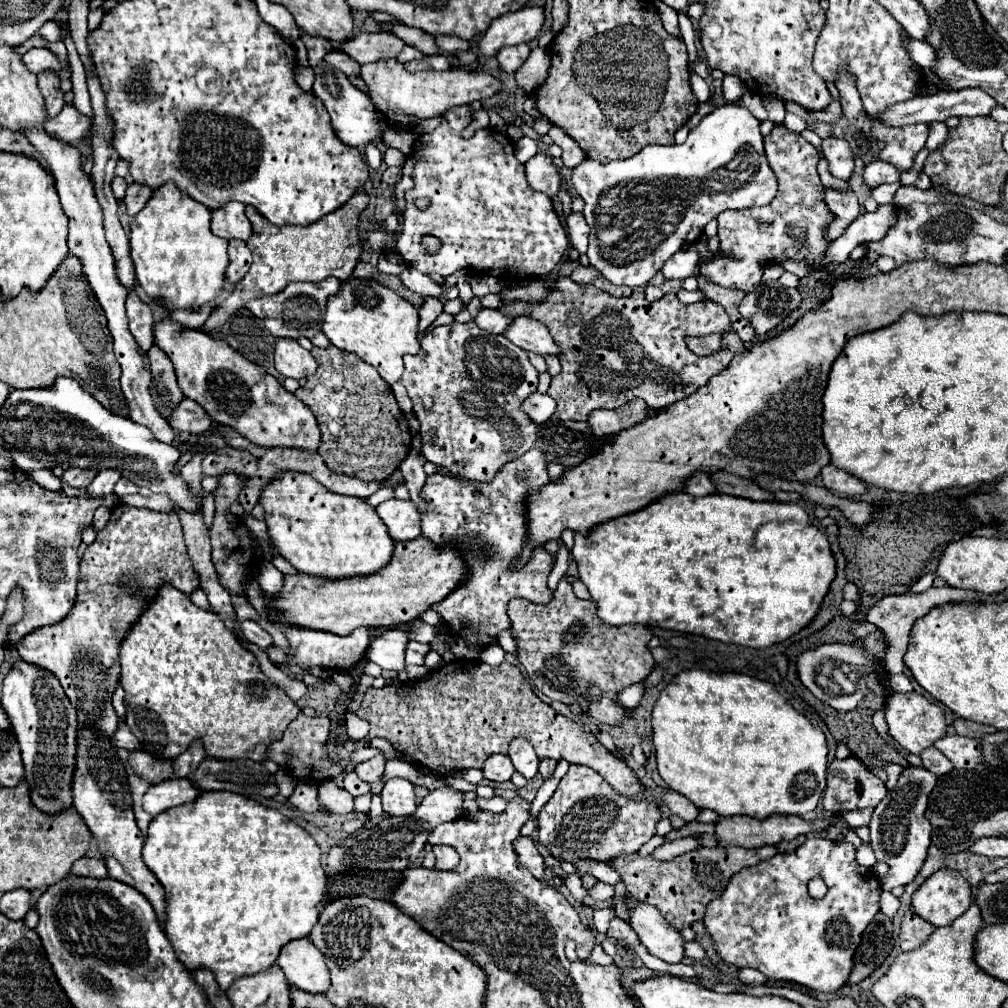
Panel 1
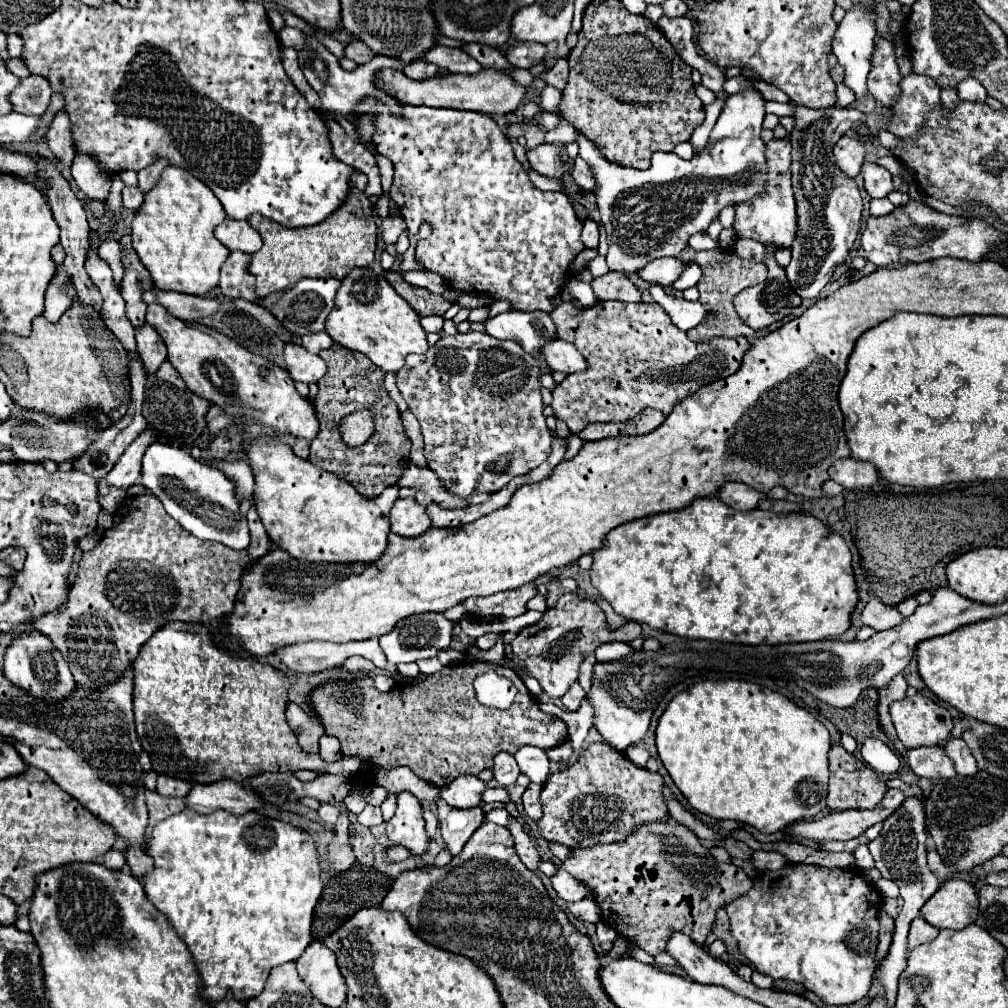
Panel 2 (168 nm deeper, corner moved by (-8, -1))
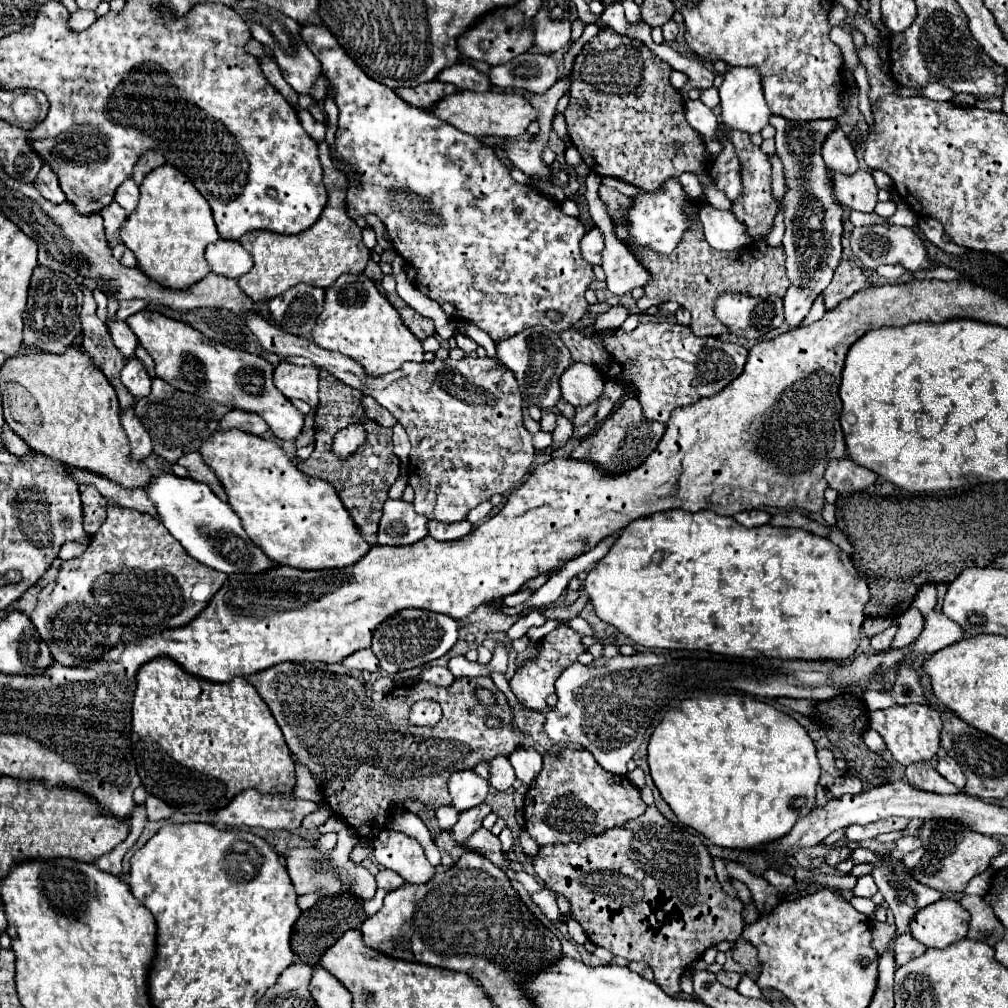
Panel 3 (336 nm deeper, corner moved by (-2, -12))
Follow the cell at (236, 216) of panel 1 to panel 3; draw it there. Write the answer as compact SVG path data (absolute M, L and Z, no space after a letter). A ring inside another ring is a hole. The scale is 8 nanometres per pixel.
M218 240L206 246L206 260L214 274L226 278L240 278L252 268L252 256L234 240Z

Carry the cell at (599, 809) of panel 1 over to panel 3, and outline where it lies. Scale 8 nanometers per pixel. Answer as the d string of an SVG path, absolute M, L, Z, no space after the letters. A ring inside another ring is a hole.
M564 748L558 754L544 754L544 768L526 792L524 818L528 834L538 846L580 842L602 834L608 828L622 826L646 810L638 788L626 776L610 774L594 762L588 750Z

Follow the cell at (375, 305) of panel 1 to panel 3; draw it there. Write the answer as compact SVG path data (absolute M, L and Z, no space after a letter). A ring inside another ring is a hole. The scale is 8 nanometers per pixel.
M344 274L326 288L324 310L312 330L316 346L342 352L360 362L372 376L382 376L400 368L404 362L422 362L424 350L420 340L402 324L398 312L386 300L384 292L364 274Z

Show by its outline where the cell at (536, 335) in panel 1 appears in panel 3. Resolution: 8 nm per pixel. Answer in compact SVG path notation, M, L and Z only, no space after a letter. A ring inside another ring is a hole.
M576 362L572 364L562 376L560 376L560 388L566 402L576 406L588 406L598 400L604 388L604 380L598 372L598 368L592 368L590 364Z

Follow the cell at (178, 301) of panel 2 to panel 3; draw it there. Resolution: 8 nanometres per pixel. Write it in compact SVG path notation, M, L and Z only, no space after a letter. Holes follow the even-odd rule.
M130 300L130 302L120 302L118 304L118 312L116 312L116 320L126 320L128 316L136 314L138 310L144 310L148 304L144 300Z

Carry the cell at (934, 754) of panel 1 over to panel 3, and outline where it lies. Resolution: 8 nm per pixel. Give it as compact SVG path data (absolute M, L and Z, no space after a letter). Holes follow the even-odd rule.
M916 762L916 764L906 766L906 780L914 788L926 790L926 792L936 792L936 794L958 794L960 792L954 784L942 778L934 770L934 766L930 766L928 762Z

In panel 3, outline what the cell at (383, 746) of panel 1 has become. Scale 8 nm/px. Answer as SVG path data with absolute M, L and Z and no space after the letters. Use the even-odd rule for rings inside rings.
M480 804L480 806L474 806L466 812L460 814L460 820L458 824L454 826L454 832L450 834L458 844L462 844L472 832L478 830L478 826L482 826L482 820L492 812L492 808L488 804Z

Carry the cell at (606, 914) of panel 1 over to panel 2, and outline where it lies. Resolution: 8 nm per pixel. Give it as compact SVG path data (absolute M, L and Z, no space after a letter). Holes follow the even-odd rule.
M598 921L596 923L596 933L598 933L600 943L602 941L614 941L616 939L616 931L608 923L604 923L604 921Z

